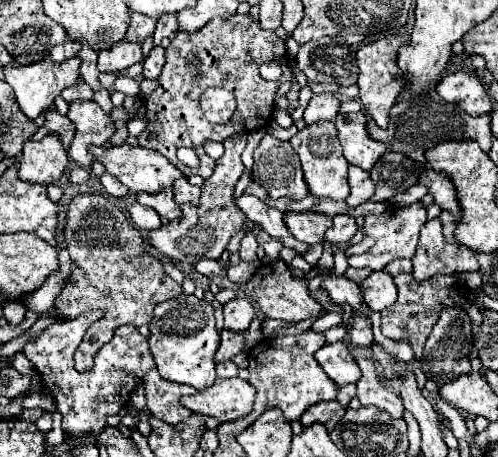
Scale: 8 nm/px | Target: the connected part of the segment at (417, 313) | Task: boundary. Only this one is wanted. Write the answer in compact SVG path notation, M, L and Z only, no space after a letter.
M402 273L394 277L394 283L398 288L398 298L390 308L386 308L382 312L382 334L386 338L400 340L402 338L402 328L404 328L408 332L408 336L410 336L410 346L414 350L414 356L420 358L422 350L424 350L424 342L426 342L428 334L432 332L432 326L438 320L442 304L454 304L448 298L448 290L452 286L456 286L456 278L436 274L429 280L419 283L414 280L412 274Z

